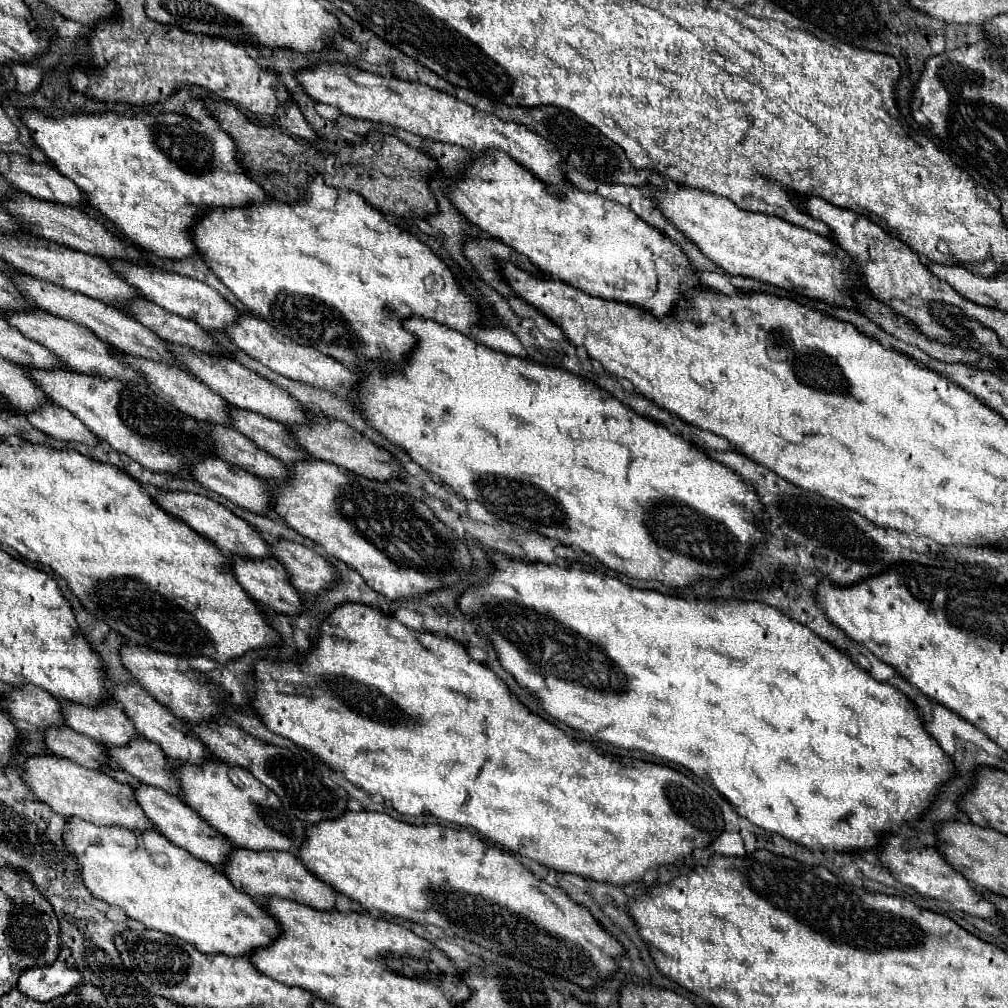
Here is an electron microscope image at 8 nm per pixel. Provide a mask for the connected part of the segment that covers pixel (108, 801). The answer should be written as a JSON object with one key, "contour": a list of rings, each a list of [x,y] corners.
{"contour":[[[41,755],[41,757],[29,757],[25,767],[21,767],[23,781],[31,787],[35,797],[43,803],[47,803],[55,813],[63,817],[79,817],[97,825],[117,825],[125,827],[129,831],[149,831],[155,829],[153,823],[141,813],[141,807],[135,799],[135,791],[129,785],[117,783],[105,773],[85,769],[69,759],[53,757],[53,755]]]}

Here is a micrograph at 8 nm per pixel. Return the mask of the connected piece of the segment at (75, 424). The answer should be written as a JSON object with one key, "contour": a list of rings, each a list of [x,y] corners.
{"contour":[[[45,403],[37,411],[29,413],[29,423],[43,431],[45,435],[59,439],[59,441],[69,441],[69,443],[83,443],[87,447],[99,445],[99,439],[89,431],[85,431],[85,425],[67,409],[61,409],[55,403]]]}

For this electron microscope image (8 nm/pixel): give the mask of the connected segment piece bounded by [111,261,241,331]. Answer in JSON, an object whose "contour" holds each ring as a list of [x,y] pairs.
{"contour":[[[111,261],[111,267],[133,287],[141,289],[141,295],[145,295],[149,301],[157,303],[159,307],[167,309],[169,313],[177,313],[181,317],[185,315],[187,319],[197,321],[201,327],[207,327],[209,331],[225,331],[227,327],[237,323],[237,319],[241,315],[235,309],[235,305],[231,305],[221,293],[217,293],[213,287],[209,287],[201,281],[195,281],[191,277],[167,273],[167,271],[161,271],[151,265],[133,265],[133,263],[125,263],[125,261]]]}

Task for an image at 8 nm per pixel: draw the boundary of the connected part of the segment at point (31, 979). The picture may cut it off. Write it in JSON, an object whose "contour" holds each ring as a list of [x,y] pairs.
{"contour":[[[55,961],[51,965],[33,967],[21,973],[17,987],[37,1001],[51,1001],[83,985],[83,975],[77,965]]]}

